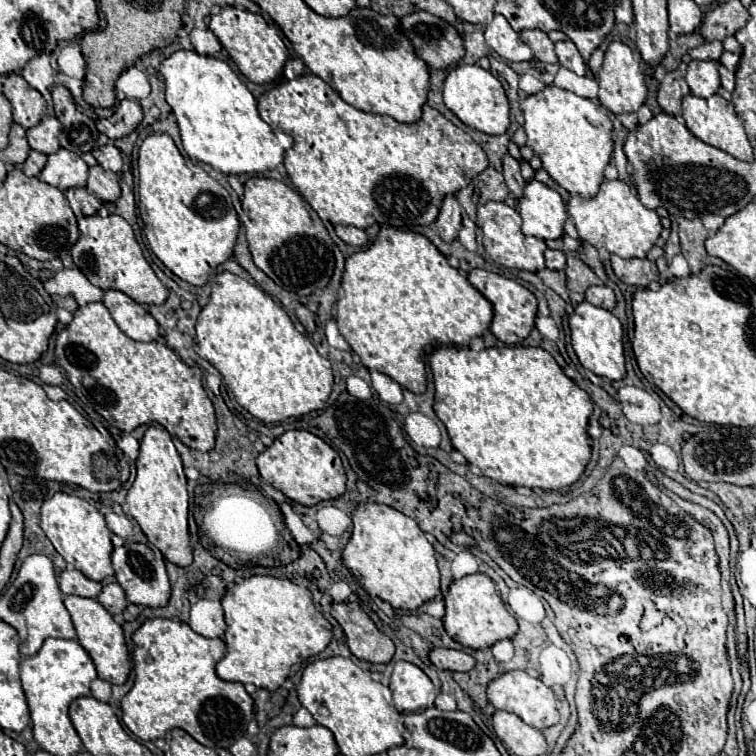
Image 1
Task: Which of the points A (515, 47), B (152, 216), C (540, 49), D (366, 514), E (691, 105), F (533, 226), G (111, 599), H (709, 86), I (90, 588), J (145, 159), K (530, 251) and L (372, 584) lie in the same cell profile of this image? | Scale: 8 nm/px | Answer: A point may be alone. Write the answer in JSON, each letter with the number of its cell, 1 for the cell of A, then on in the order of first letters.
{"A":1,"B":2,"C":3,"D":4,"E":5,"F":6,"G":7,"H":8,"I":9,"J":2,"K":10,"L":4}

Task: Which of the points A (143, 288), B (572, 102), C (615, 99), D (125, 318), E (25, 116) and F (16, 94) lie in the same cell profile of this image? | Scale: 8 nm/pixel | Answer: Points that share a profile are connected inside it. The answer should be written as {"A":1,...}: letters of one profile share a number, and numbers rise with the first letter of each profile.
{"A":1,"B":2,"C":3,"D":4,"E":5,"F":5}

